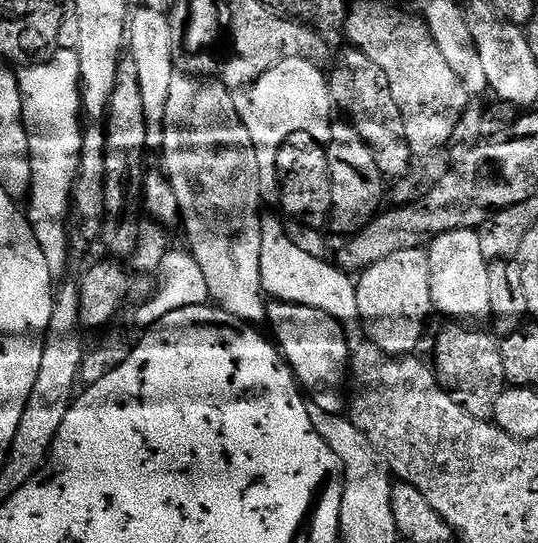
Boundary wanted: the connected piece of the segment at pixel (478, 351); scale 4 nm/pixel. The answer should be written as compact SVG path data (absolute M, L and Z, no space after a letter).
M465 324L449 325L453 326L445 326L438 332L437 343L433 346L431 365L436 373L437 382L451 396L451 400L455 400L455 404L459 404L459 408L471 412L471 416L476 418L492 419L495 404L507 388L500 341L492 333L486 332L484 334L481 330L468 330L465 327L468 325Z

